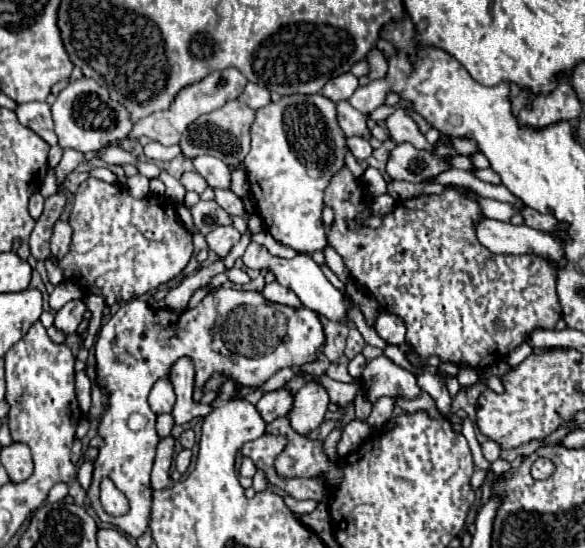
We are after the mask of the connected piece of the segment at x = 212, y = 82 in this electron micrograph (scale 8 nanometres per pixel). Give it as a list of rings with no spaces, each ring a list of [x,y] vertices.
[[[235,68],[215,70],[215,72],[207,74],[203,80],[199,80],[197,84],[189,84],[189,86],[181,88],[181,92],[175,96],[173,104],[165,112],[153,112],[153,116],[145,116],[143,120],[139,120],[133,126],[131,136],[135,136],[135,138],[147,136],[147,138],[151,138],[155,142],[161,142],[165,146],[179,144],[181,134],[185,132],[185,128],[189,128],[189,124],[193,124],[193,120],[197,120],[201,114],[207,114],[207,112],[213,112],[213,110],[221,108],[229,100],[239,98],[239,94],[243,92],[245,84],[247,84],[247,78]]]

